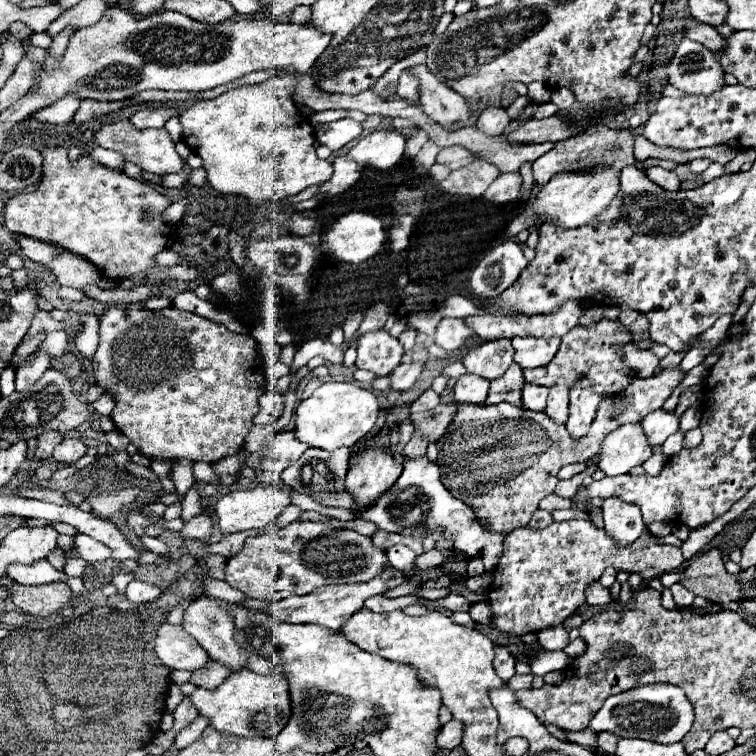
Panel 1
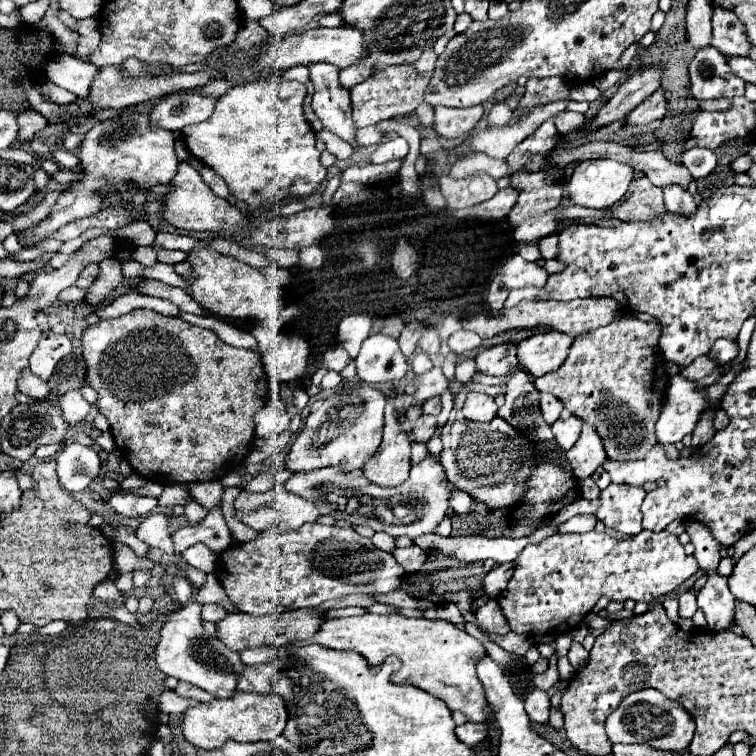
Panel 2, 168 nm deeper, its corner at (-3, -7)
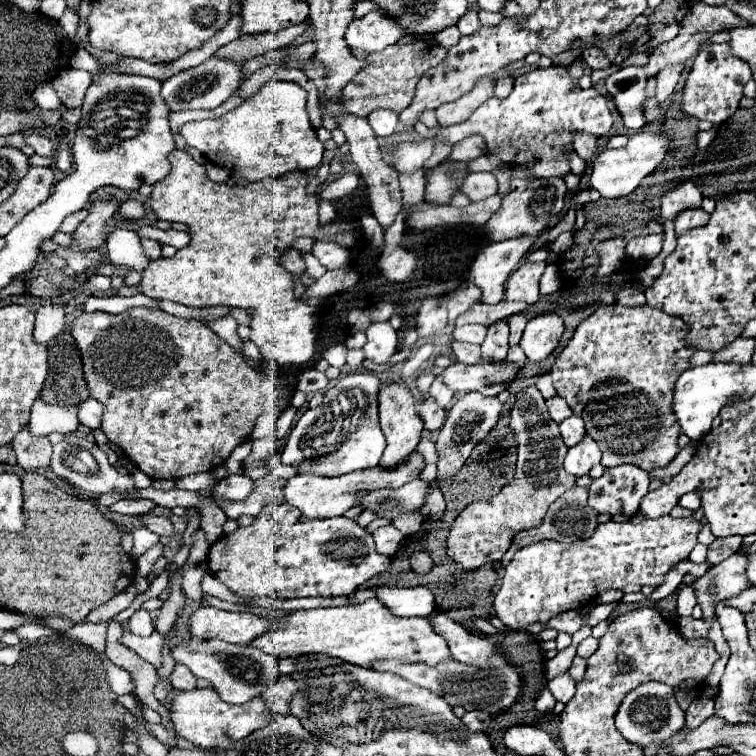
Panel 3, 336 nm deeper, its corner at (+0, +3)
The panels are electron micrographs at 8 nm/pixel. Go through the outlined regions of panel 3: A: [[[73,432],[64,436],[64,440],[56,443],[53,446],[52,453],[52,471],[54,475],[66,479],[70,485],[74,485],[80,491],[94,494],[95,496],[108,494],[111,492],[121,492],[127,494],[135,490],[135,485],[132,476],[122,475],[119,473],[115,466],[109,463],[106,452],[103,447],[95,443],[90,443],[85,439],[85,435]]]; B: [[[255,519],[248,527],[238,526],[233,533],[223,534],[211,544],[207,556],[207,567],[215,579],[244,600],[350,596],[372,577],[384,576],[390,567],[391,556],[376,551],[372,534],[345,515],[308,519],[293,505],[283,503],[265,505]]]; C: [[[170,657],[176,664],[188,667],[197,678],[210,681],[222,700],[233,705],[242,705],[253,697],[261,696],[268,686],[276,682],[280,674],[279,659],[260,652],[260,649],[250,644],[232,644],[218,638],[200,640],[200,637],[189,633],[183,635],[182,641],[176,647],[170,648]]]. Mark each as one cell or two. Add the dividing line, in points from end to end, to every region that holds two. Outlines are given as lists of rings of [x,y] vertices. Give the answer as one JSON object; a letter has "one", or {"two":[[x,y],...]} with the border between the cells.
{"A":"one","B":"one","C":"one"}

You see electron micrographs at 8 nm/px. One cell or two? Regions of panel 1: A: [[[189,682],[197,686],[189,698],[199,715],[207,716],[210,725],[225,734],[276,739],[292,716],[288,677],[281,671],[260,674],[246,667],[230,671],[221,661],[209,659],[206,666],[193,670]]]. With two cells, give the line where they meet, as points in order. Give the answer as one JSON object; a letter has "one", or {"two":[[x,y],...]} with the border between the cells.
{"A":{"two":[[231,671],[216,687],[197,687]]}}

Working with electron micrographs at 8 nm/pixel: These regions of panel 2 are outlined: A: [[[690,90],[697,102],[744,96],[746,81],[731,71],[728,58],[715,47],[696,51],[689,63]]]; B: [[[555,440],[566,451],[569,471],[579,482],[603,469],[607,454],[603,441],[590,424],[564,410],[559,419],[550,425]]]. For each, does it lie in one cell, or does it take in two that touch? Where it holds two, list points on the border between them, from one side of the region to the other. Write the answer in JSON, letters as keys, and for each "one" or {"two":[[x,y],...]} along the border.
{"A":"one","B":{"two":[[584,422],[578,438],[572,447],[566,451]]}}

